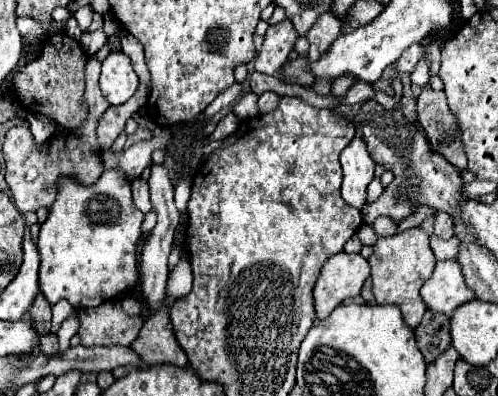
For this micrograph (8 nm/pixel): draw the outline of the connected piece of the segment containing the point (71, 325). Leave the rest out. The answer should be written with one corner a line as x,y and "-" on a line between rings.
74,310
72,316
66,322
62,322
62,326
60,326
60,350
64,350
66,346
70,346
70,338
78,332
78,326
80,326
78,312

